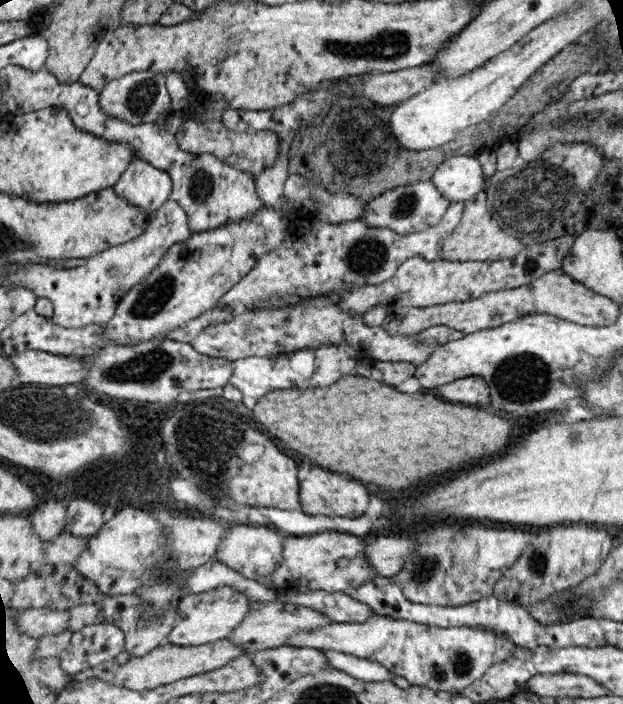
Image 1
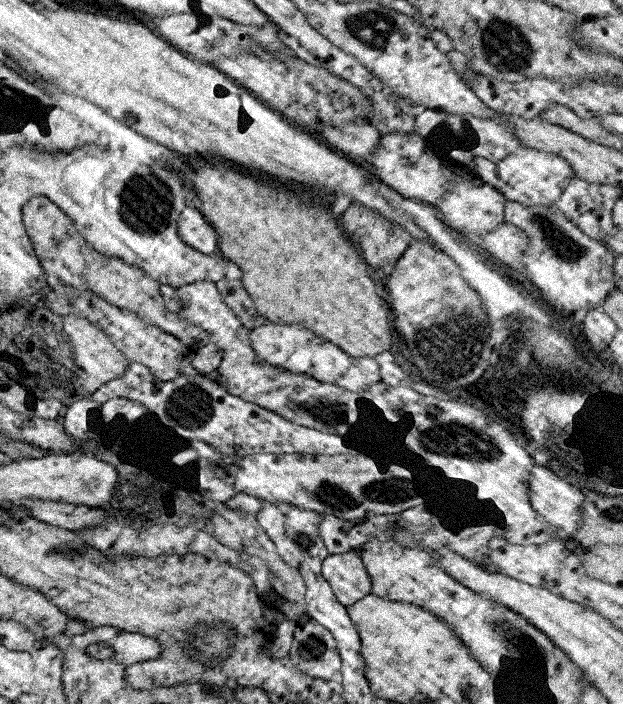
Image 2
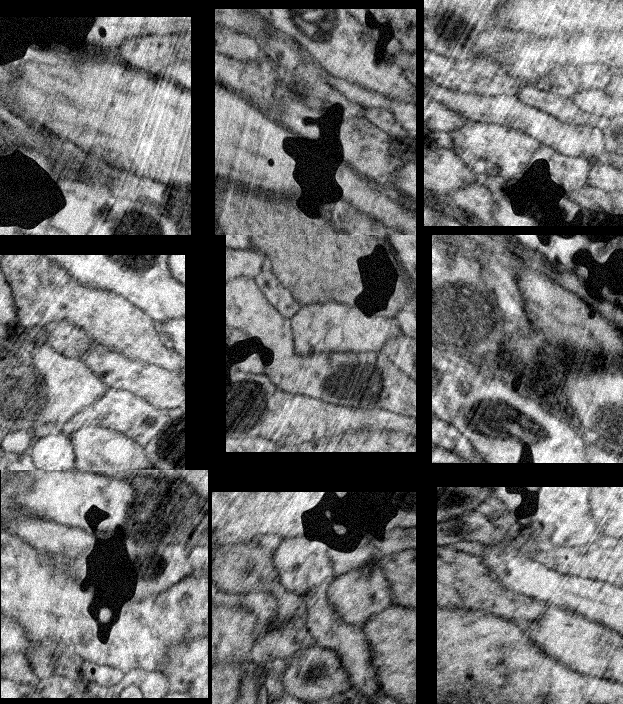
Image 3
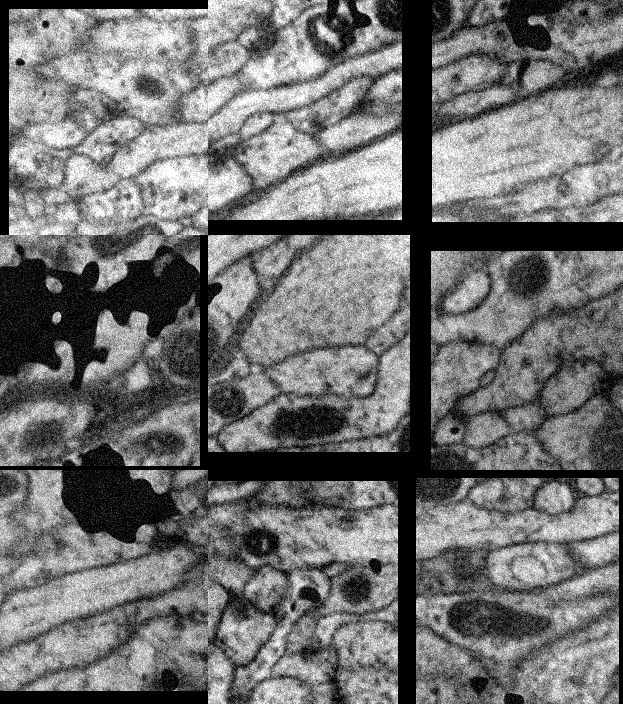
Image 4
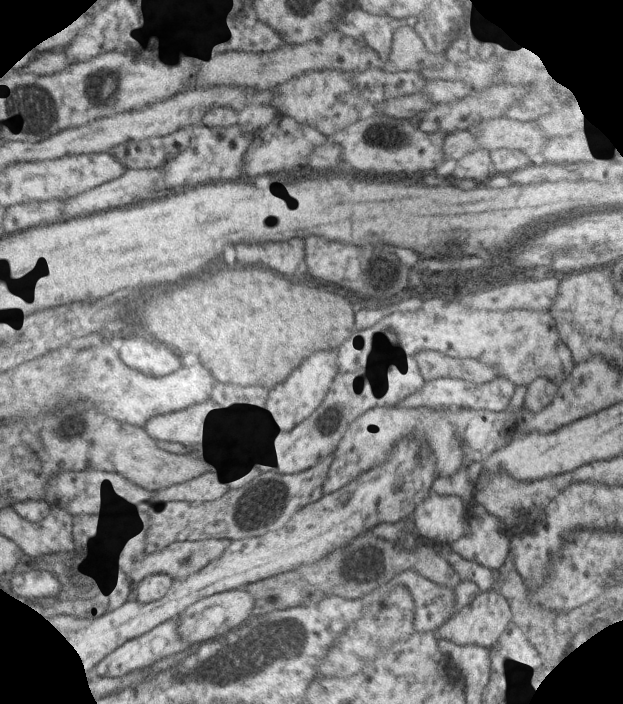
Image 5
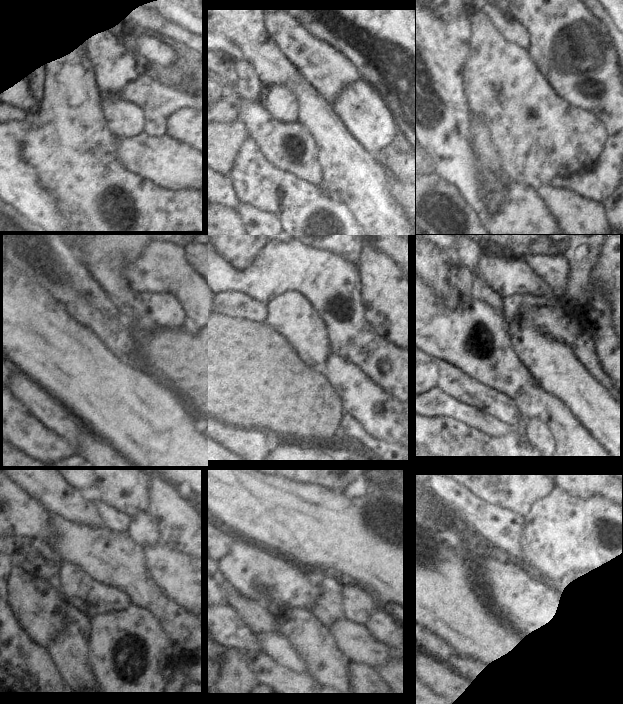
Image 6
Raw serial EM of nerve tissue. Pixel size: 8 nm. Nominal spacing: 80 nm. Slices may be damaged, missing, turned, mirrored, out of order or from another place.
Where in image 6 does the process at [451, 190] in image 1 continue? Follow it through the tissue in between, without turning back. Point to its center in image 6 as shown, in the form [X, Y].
[279, 99]

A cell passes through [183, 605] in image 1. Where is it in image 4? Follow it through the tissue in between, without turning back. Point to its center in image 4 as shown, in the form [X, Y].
[175, 188]

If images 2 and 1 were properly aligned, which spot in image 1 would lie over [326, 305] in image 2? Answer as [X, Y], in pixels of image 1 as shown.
[319, 414]

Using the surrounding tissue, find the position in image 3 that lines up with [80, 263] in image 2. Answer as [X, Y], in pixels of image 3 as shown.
[62, 302]

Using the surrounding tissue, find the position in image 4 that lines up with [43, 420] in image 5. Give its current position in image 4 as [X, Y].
[577, 300]

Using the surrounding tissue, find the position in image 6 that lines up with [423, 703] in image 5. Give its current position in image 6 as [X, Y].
[561, 128]

